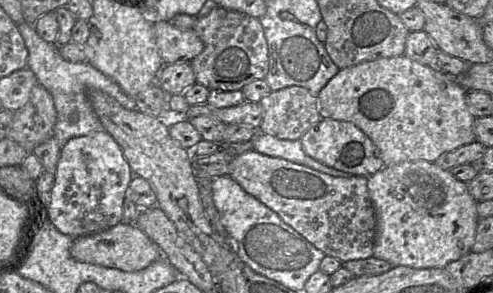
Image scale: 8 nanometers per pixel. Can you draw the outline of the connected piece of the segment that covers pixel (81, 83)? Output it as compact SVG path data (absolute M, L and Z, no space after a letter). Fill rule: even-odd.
M24 21L18 24L18 28L28 50L27 67L34 72L38 83L45 87L53 97L56 110L53 137L57 140L60 149L73 137L85 136L92 132L104 130L88 99L90 89L97 89L110 95L126 109L136 109L134 98L125 93L114 80L89 62L70 62L64 59L59 52L59 46L43 40L36 32L34 24Z

